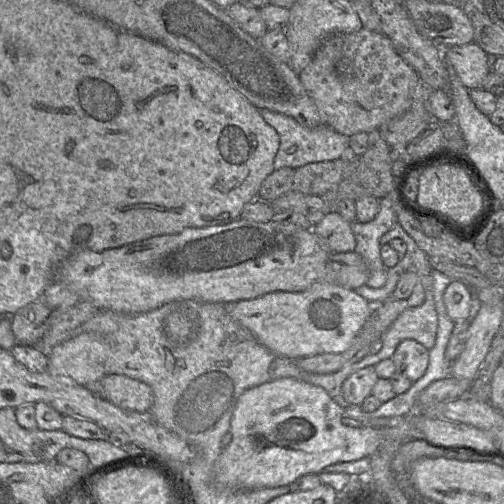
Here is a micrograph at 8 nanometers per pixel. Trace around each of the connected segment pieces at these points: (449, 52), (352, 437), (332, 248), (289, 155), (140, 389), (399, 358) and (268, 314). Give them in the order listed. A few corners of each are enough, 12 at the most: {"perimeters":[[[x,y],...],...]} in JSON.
{"perimeters":[[[477,43],[442,50],[468,90],[482,88],[491,69]],[[284,377],[245,390],[215,462],[222,488],[290,485],[386,441],[344,426],[324,389]],[[330,211],[312,231],[330,253],[355,252],[351,226]],[[258,109],[279,136],[274,170],[337,160],[349,137]],[[118,374],[101,381],[110,403],[150,411],[146,383]],[[415,340],[399,343],[395,372],[414,383],[425,374],[429,350]],[[319,282],[225,305],[276,355],[350,348],[368,316]]]}

